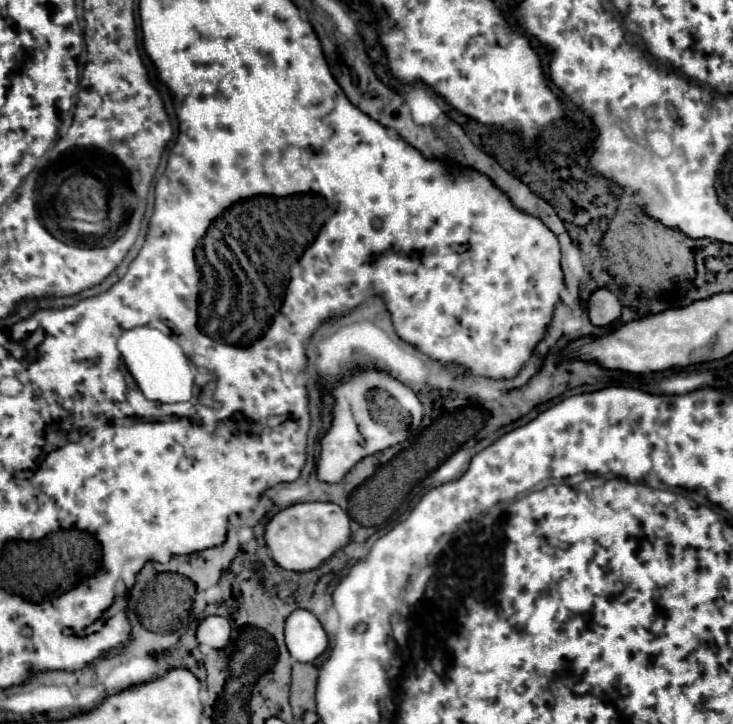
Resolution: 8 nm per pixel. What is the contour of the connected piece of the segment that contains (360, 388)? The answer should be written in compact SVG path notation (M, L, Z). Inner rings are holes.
M357 367L351 377L333 387L331 395L335 399L333 419L329 431L321 437L321 455L317 461L317 477L327 483L341 481L363 457L407 441L423 419L423 405L417 395L387 371L375 367Z

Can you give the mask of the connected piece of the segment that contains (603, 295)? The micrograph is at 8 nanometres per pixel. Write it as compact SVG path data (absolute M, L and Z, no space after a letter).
M599 287L589 297L587 311L589 311L591 323L603 327L603 325L609 325L611 321L615 321L621 315L621 303L619 303L617 295L611 289Z

